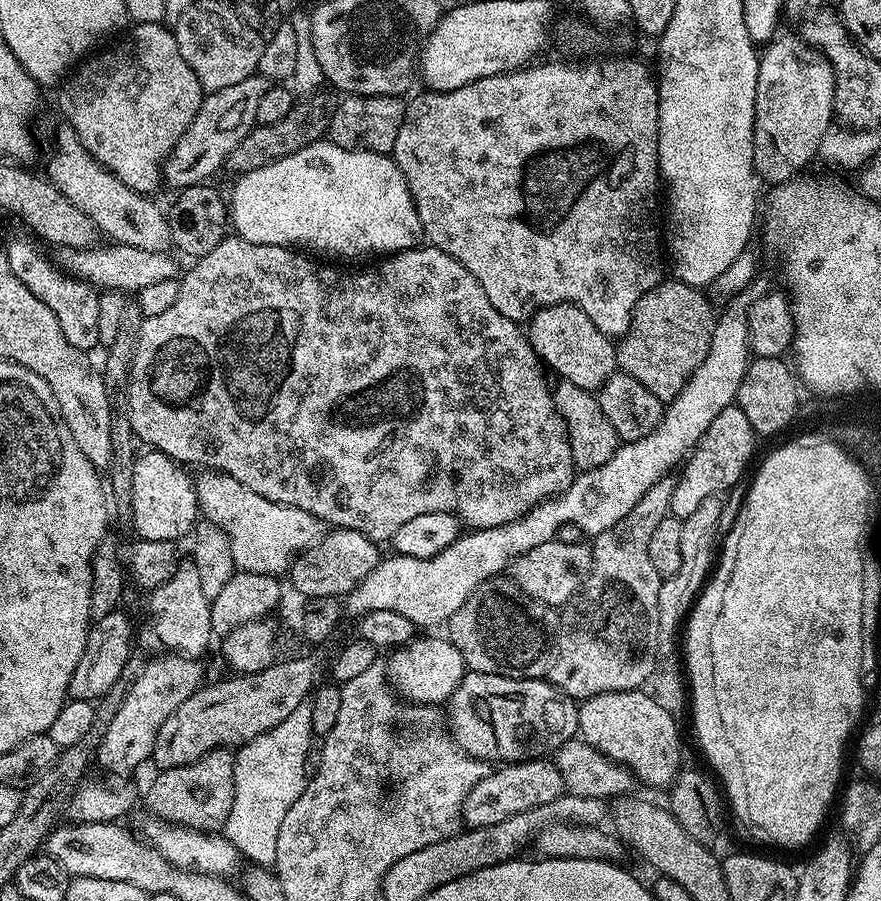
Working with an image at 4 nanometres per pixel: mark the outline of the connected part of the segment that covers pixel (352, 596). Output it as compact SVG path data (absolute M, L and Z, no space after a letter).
M751 291L727 301L725 308L728 309L715 317L713 340L702 366L694 370L684 389L667 401L663 418L650 434L646 434L646 438L621 443L610 462L581 471L566 491L553 499L543 500L522 518L506 526L465 531L460 539L446 546L442 554L434 554L432 560L385 555L378 567L348 593L347 615L349 612L352 618L359 618L370 610L394 610L402 614L402 618L410 618L417 629L439 629L436 627L447 625L448 619L481 584L499 577L508 565L526 554L526 550L534 550L534 546L542 546L542 542L557 539L567 524L585 532L588 538L595 538L602 534L602 530L610 530L614 522L622 522L650 486L667 477L672 467L675 469L685 461L702 434L706 434L710 422L714 422L722 410L736 404L736 395L750 363L748 312L753 301Z

